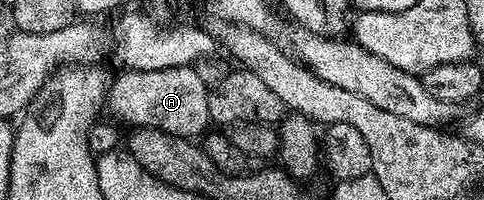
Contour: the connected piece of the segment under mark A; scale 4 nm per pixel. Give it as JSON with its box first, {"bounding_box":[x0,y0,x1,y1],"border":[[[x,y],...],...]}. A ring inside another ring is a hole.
{"bounding_box":[108,66,211,137],"border":[[[193,66],[169,67],[168,69],[156,69],[155,71],[132,71],[123,70],[122,76],[111,82],[108,92],[108,107],[111,107],[124,122],[130,123],[131,128],[154,127],[158,131],[167,131],[173,135],[198,137],[211,126],[210,114],[208,113],[208,101],[210,100],[211,88],[197,75]]]}

